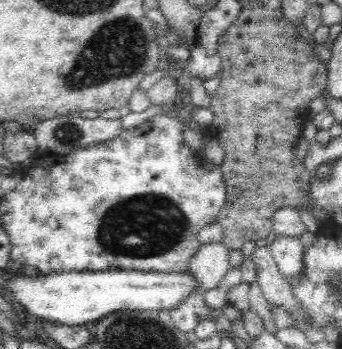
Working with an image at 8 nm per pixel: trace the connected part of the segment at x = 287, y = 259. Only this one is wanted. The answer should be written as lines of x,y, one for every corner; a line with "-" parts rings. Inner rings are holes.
278,235
269,246
283,277
297,279
303,271
303,245
299,238

